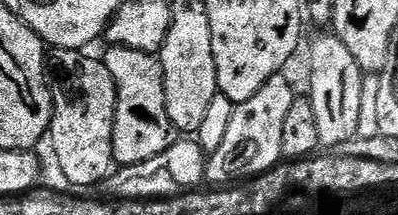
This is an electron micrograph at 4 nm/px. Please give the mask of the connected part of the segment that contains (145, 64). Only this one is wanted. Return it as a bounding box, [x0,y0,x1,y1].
[102,45,174,166]

